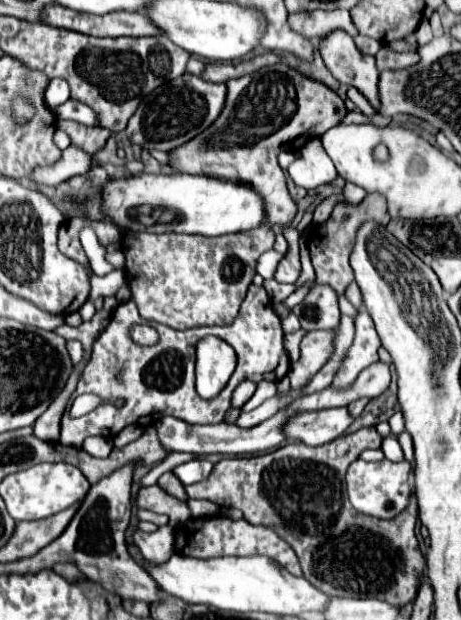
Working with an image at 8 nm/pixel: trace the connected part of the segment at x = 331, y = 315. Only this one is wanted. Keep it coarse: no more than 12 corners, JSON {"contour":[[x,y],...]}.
{"contour":[[313,287],[293,311],[303,329],[339,323],[337,293]]}

